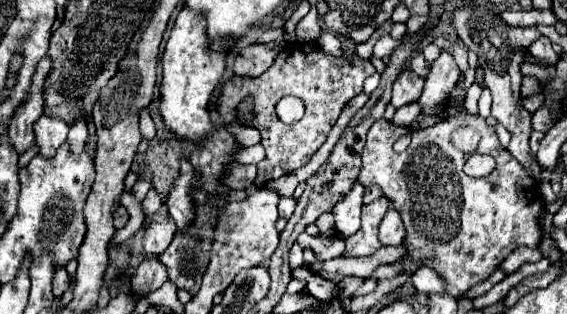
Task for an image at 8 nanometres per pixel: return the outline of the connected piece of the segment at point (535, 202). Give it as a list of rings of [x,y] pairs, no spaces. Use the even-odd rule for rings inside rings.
[[[463,109],[461,115],[445,117],[437,125],[433,125],[429,129],[415,131],[415,133],[409,133],[407,127],[397,127],[397,125],[391,125],[389,121],[381,119],[369,129],[361,159],[363,159],[363,167],[359,171],[361,185],[363,187],[369,187],[369,185],[381,187],[383,197],[387,197],[395,205],[395,209],[399,211],[399,215],[405,223],[407,235],[405,235],[403,245],[405,245],[407,253],[403,255],[403,259],[431,267],[441,279],[445,279],[445,291],[449,295],[461,295],[469,287],[485,281],[501,265],[501,261],[517,247],[525,245],[525,247],[537,249],[543,239],[541,219],[543,219],[543,211],[545,211],[545,199],[543,197],[539,199],[537,181],[533,177],[529,177],[529,173],[525,173],[525,169],[519,165],[519,161],[515,161],[515,157],[511,153],[507,153],[507,149],[501,147],[491,125],[487,125],[487,121],[479,115],[473,117]],[[459,125],[473,127],[481,133],[481,147],[477,147],[481,151],[477,151],[477,153],[487,153],[497,161],[497,167],[493,169],[491,175],[487,175],[483,179],[475,179],[475,177],[469,177],[463,173],[463,163],[469,159],[469,153],[455,149],[451,143],[451,133]],[[403,135],[411,135],[411,145],[407,147],[407,151],[395,153],[393,143]]]

